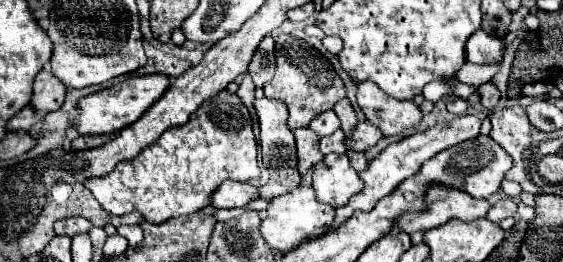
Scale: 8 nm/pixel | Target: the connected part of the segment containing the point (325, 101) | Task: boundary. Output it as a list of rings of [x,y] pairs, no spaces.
[[[278,35],[276,37],[276,75],[270,83],[264,85],[264,93],[268,99],[284,101],[288,107],[288,127],[290,131],[298,127],[308,127],[318,113],[328,111],[346,97],[346,87],[340,75],[334,71],[332,63],[312,45],[292,35]]]

